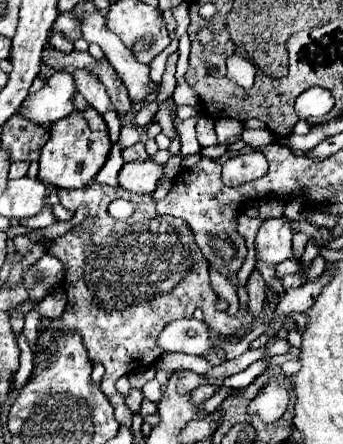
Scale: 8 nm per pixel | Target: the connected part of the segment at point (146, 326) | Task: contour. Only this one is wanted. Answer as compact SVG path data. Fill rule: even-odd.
M92 180L92 184L78 190L60 188L58 198L70 214L76 214L80 206L86 206L88 214L80 224L80 232L70 228L48 248L48 254L64 264L68 304L60 318L46 318L46 322L40 322L38 332L58 330L78 332L82 336L90 362L100 362L106 368L102 392L112 402L116 420L122 426L130 426L133 414L114 384L120 376L152 366L164 354L158 346L158 334L164 326L176 318L192 318L196 308L204 312L206 324L218 334L236 334L254 318L250 310L246 310L246 314L238 312L234 318L216 310L220 298L210 288L208 264L192 238L192 228L180 218L160 216L150 196L132 196L132 192ZM118 198L136 202L134 222L132 216L128 220L116 220L108 214L108 204Z

